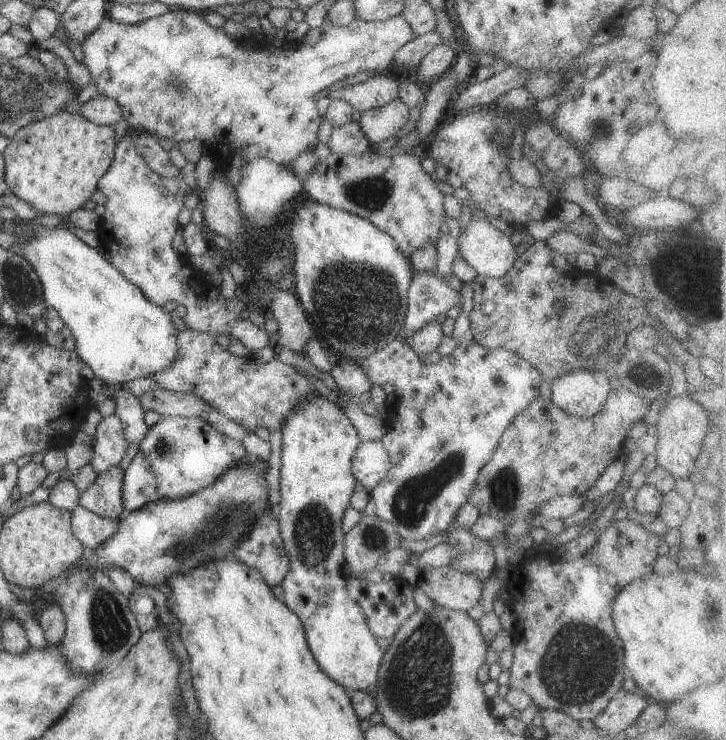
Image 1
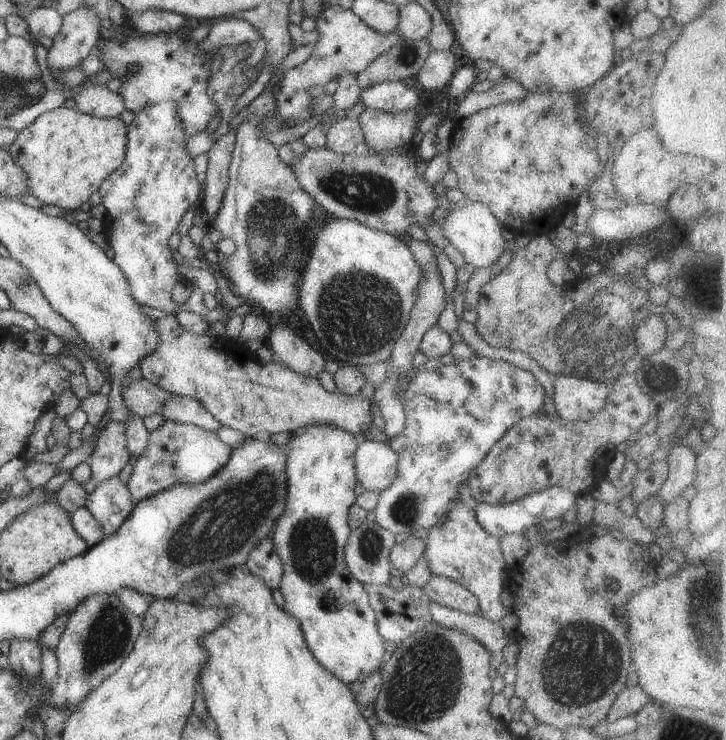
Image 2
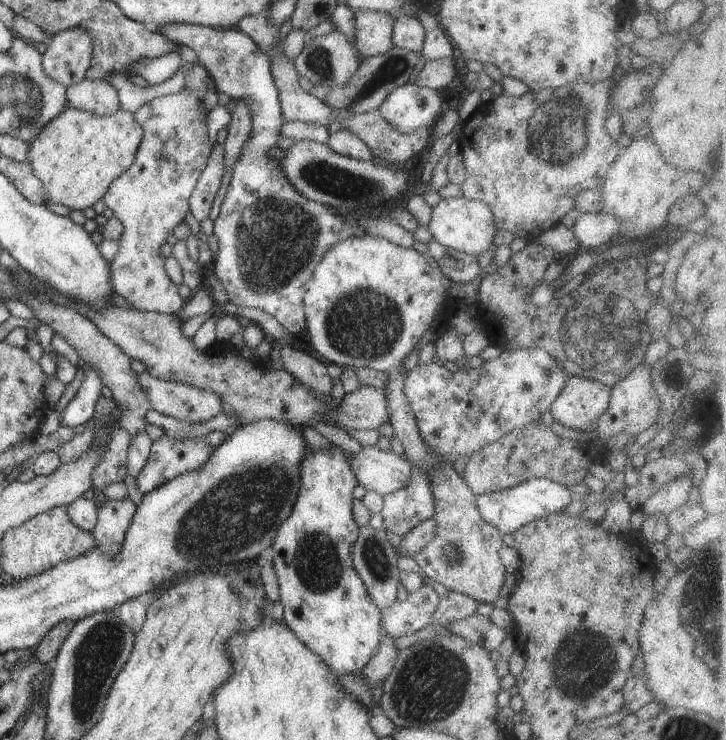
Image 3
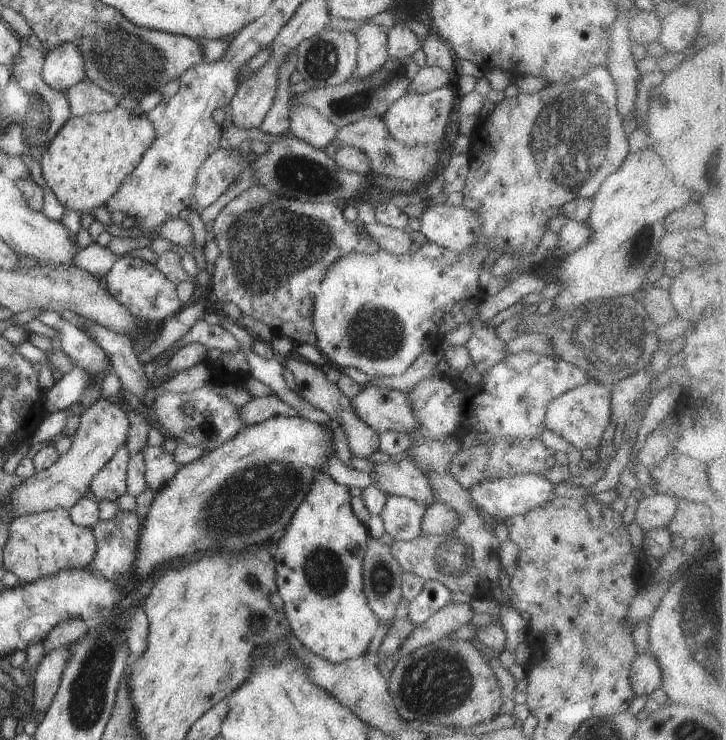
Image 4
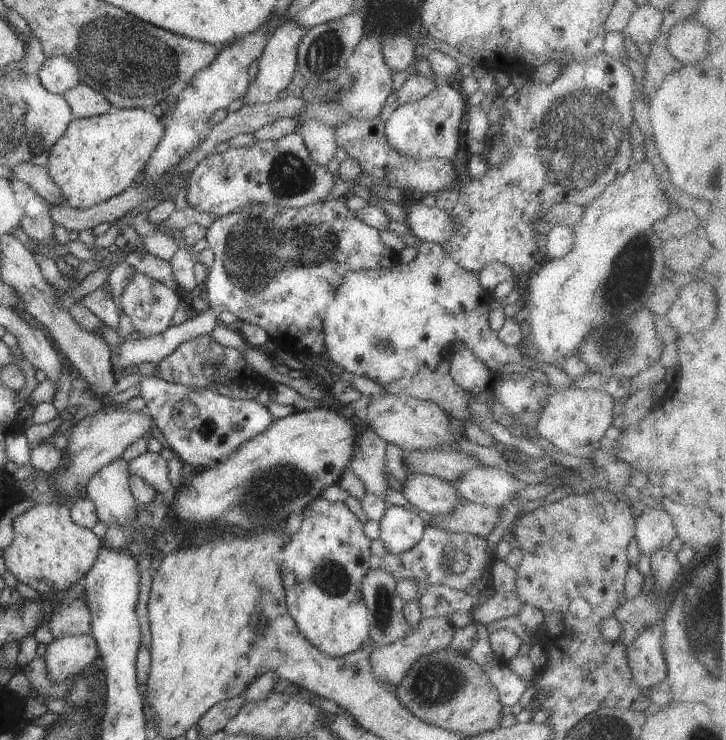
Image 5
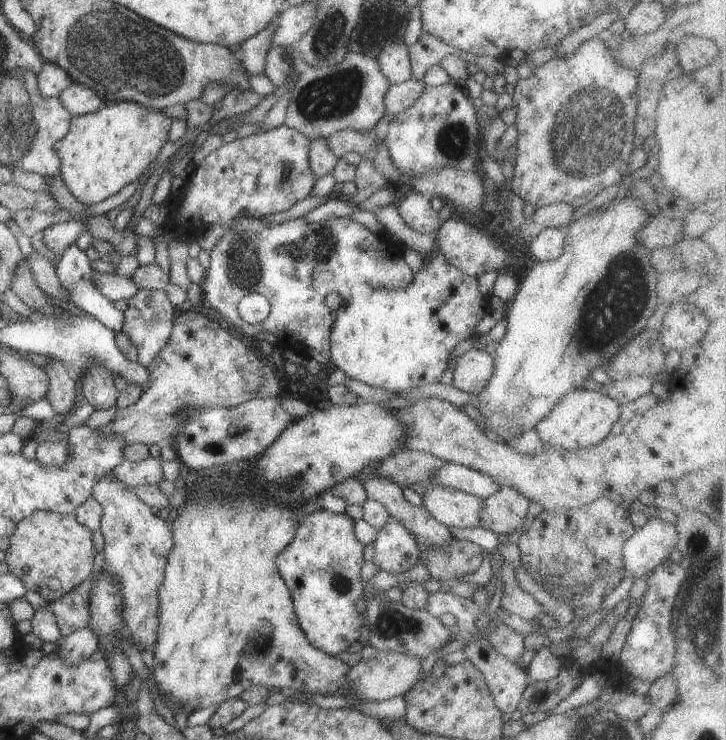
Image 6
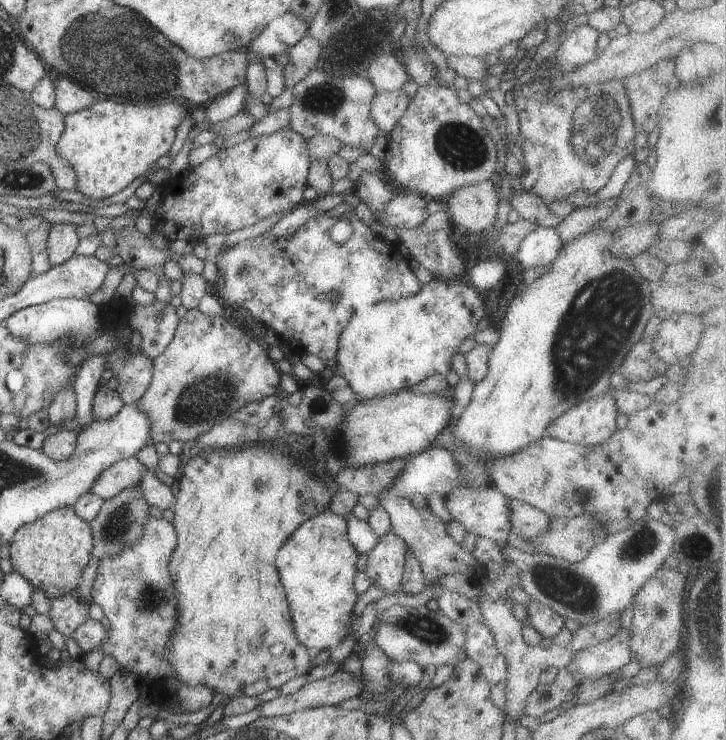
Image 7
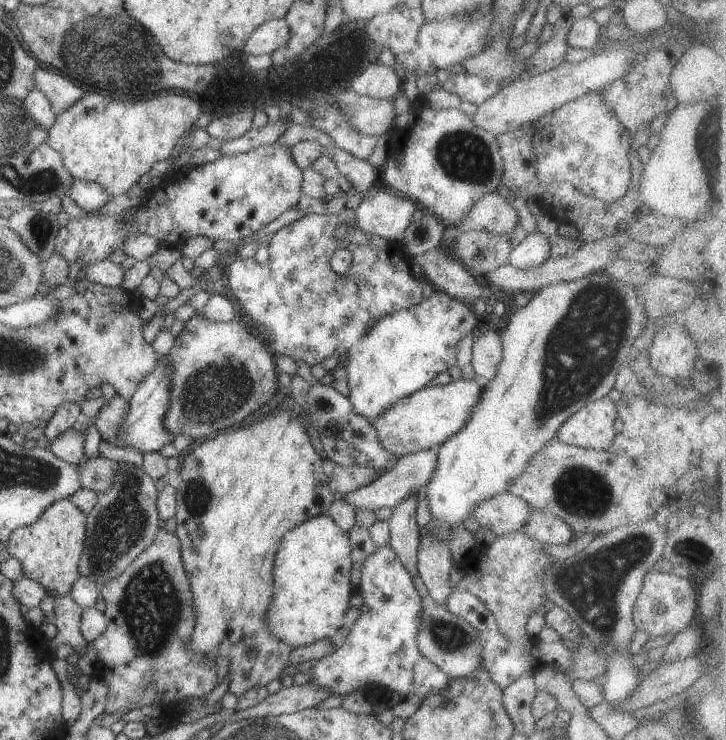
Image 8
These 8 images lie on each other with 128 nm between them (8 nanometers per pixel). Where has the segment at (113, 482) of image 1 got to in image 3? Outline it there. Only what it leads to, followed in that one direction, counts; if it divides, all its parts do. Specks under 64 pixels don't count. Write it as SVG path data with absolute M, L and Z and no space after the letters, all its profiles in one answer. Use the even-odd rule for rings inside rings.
M128 496L121 500L107 498L97 505L98 516L92 534L97 547L110 558L114 558L122 550L126 530L132 522L137 506Z

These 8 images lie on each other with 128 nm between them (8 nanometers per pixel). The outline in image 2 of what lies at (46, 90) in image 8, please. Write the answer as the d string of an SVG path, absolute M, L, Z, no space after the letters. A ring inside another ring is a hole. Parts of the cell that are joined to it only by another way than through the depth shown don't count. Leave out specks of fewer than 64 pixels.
M106 85L84 86L73 97L80 112L101 119L119 117L125 109L124 97L109 90Z

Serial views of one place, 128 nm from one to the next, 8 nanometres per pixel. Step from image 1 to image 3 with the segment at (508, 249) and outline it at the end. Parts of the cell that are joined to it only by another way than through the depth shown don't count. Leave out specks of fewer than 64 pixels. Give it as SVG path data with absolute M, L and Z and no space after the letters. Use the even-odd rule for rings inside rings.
M443 197L433 208L427 229L435 242L466 254L478 256L496 247L493 243L497 231L495 224L493 215L485 203L464 197Z

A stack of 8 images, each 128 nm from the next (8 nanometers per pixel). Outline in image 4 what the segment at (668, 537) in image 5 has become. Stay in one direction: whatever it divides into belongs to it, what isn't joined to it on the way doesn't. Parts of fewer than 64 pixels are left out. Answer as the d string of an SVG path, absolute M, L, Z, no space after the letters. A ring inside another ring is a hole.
M657 493L645 497L640 502L635 502L637 510L634 521L645 533L667 528L680 501L682 500L668 494Z

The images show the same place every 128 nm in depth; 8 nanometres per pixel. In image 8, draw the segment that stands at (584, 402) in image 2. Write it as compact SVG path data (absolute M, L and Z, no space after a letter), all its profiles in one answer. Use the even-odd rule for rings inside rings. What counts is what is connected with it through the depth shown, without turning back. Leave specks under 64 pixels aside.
M606 396L572 415L559 429L556 439L577 448L607 450L617 436L614 428L617 417L616 402Z

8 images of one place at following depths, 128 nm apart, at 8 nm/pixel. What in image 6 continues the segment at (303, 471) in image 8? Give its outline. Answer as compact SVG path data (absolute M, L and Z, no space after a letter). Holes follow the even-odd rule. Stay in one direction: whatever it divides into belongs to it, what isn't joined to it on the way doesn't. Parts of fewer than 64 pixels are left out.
M223 467L205 471L205 480L202 480L200 486L196 486L196 490L192 492L192 496L186 499L186 504L178 510L177 518L173 524L174 548L168 554L168 564L166 564L166 578L164 578L164 586L160 586L158 598L160 598L160 624L158 624L158 640L154 646L153 660L154 670L152 675L156 682L162 702L172 710L182 708L187 712L193 713L208 706L219 705L226 700L238 698L242 692L252 688L252 686L268 686L268 688L281 688L284 690L295 690L299 692L309 692L310 694L322 694L322 696L346 696L352 702L364 702L352 694L348 694L346 688L346 672L352 668L345 658L333 657L325 652L318 651L314 648L306 638L304 631L301 629L298 617L295 613L294 603L291 592L286 586L284 579L278 566L276 566L276 556L292 542L294 532L296 532L296 524L298 518L292 512L292 508L274 502L272 498L262 496L262 490L252 490L248 484L240 484L238 480L230 478L230 476L222 476L227 473Z

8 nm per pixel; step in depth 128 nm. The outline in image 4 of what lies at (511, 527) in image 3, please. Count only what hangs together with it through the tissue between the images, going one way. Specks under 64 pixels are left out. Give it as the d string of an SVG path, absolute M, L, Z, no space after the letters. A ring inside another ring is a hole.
M527 473L524 475L487 479L472 486L469 492L474 506L488 513L490 517L497 521L529 512L547 501L552 501L555 498L553 494L554 489L555 484L549 482L544 476Z

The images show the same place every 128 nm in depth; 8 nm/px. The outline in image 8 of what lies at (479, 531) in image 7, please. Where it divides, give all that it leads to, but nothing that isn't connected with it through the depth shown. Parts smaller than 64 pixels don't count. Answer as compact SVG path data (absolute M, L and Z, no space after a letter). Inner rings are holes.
M505 491L481 503L470 516L470 525L474 529L491 528L497 536L506 535L522 531L534 510L522 498Z

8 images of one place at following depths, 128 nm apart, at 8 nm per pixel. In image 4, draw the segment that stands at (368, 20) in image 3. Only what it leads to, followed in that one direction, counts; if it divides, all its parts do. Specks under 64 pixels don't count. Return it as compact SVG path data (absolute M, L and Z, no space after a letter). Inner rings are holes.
M372 23L366 24L355 34L358 38L359 48L357 64L352 80L368 79L382 69L389 60L387 54L387 29Z

